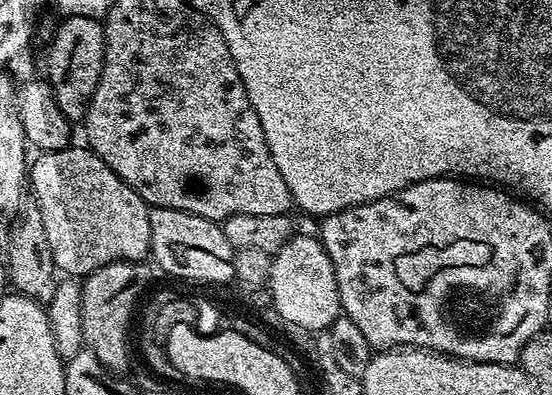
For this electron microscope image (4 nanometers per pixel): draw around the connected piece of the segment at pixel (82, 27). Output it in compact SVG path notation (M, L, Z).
M63 17L59 30L51 41L51 54L47 57L46 80L51 82L55 98L68 120L75 123L87 111L93 91L97 91L97 83L101 79L103 66L103 26L94 17Z

